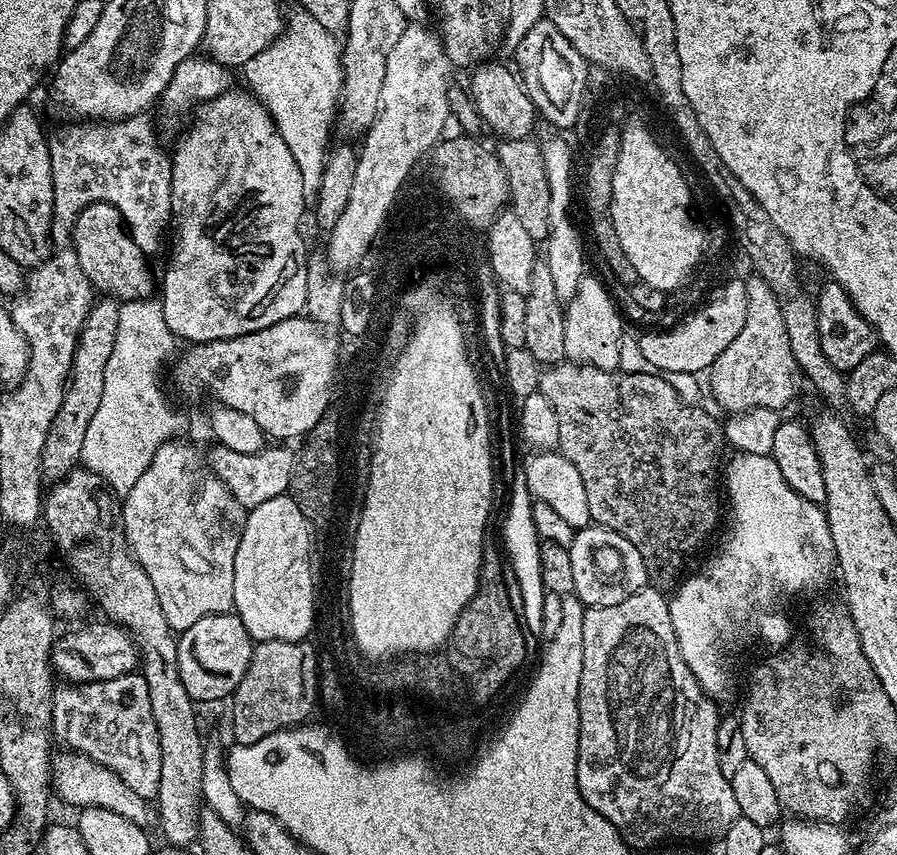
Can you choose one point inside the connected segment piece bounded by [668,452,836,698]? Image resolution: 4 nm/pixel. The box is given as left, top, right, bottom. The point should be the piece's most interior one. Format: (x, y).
(778, 545)

